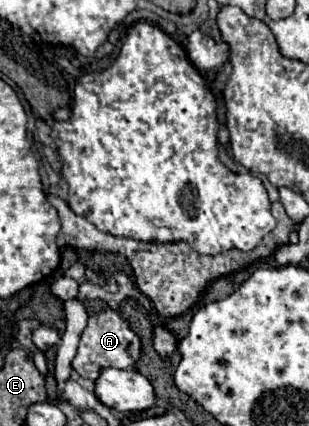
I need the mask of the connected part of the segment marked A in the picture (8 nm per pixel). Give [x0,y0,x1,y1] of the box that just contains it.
[72,309,142,381]

